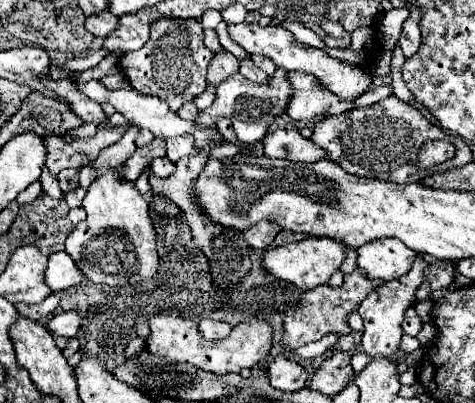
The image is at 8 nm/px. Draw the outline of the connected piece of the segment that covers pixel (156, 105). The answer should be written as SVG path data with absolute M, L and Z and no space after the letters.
M69 75L69 81L73 83L73 87L81 93L85 93L89 99L97 101L99 105L113 105L115 111L119 111L121 115L125 115L129 119L129 123L141 127L141 129L149 129L155 137L177 137L177 135L185 135L185 133L191 133L195 137L195 147L203 149L203 147L213 147L213 141L215 145L219 145L223 141L223 135L217 131L217 127L211 127L211 129L197 129L193 125L193 121L183 121L177 113L173 113L169 109L169 105L165 101L161 101L159 97L151 97L151 95L143 95L143 93L137 93L135 89L117 89L117 91L111 91L107 89L101 81L97 79L91 79L91 81L85 81L81 83L79 81L79 75Z

